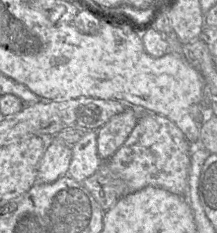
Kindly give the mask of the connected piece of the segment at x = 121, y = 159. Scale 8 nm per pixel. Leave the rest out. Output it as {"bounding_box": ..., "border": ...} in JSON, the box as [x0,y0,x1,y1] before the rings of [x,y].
{"bounding_box":[102,112,191,198],"border":[[[140,112],[140,118],[136,126],[123,145],[111,158],[102,162],[102,166],[105,166],[110,173],[126,183],[128,194],[139,191],[147,186],[154,186],[184,196],[185,198],[190,165],[191,144],[181,129],[173,121],[153,112]]]}

